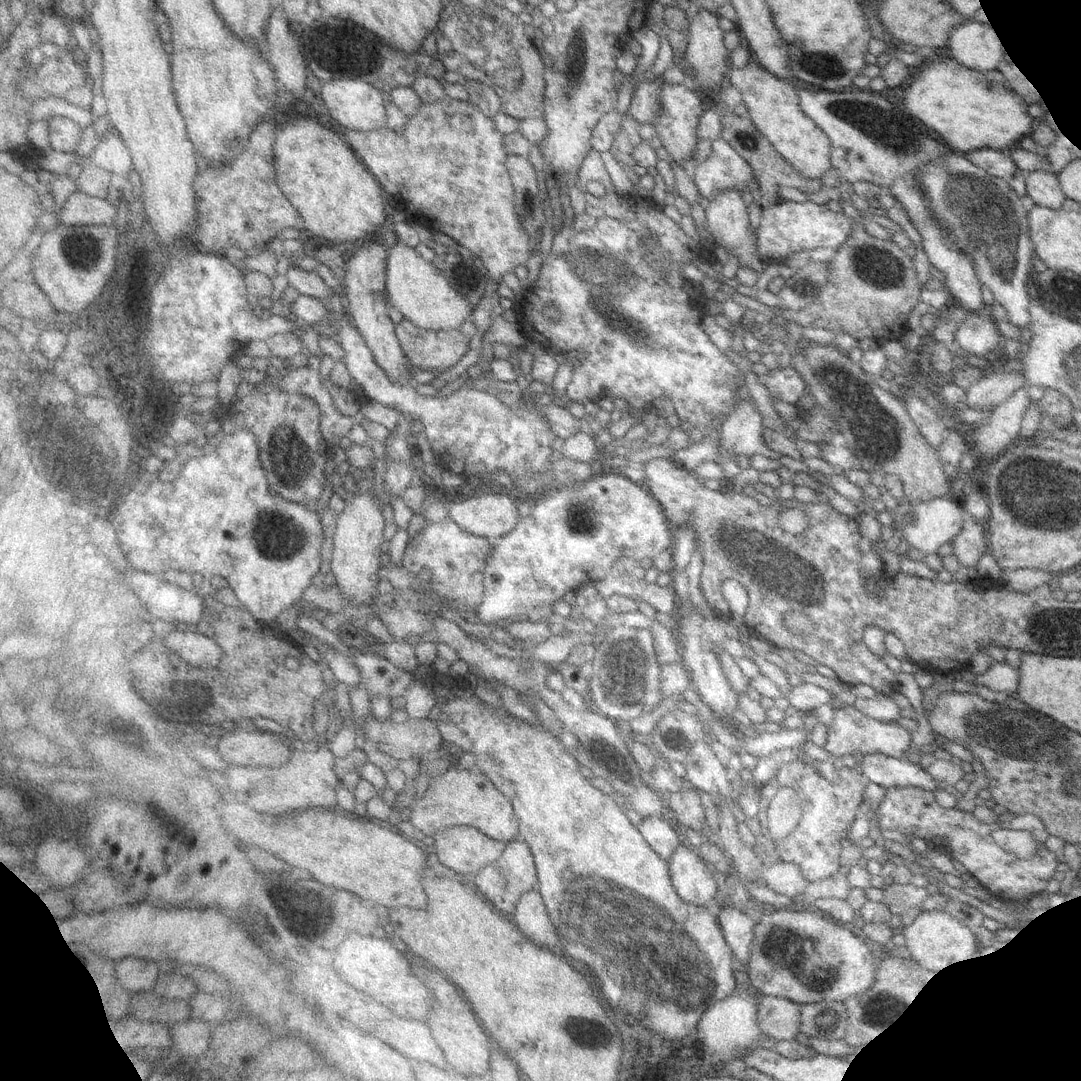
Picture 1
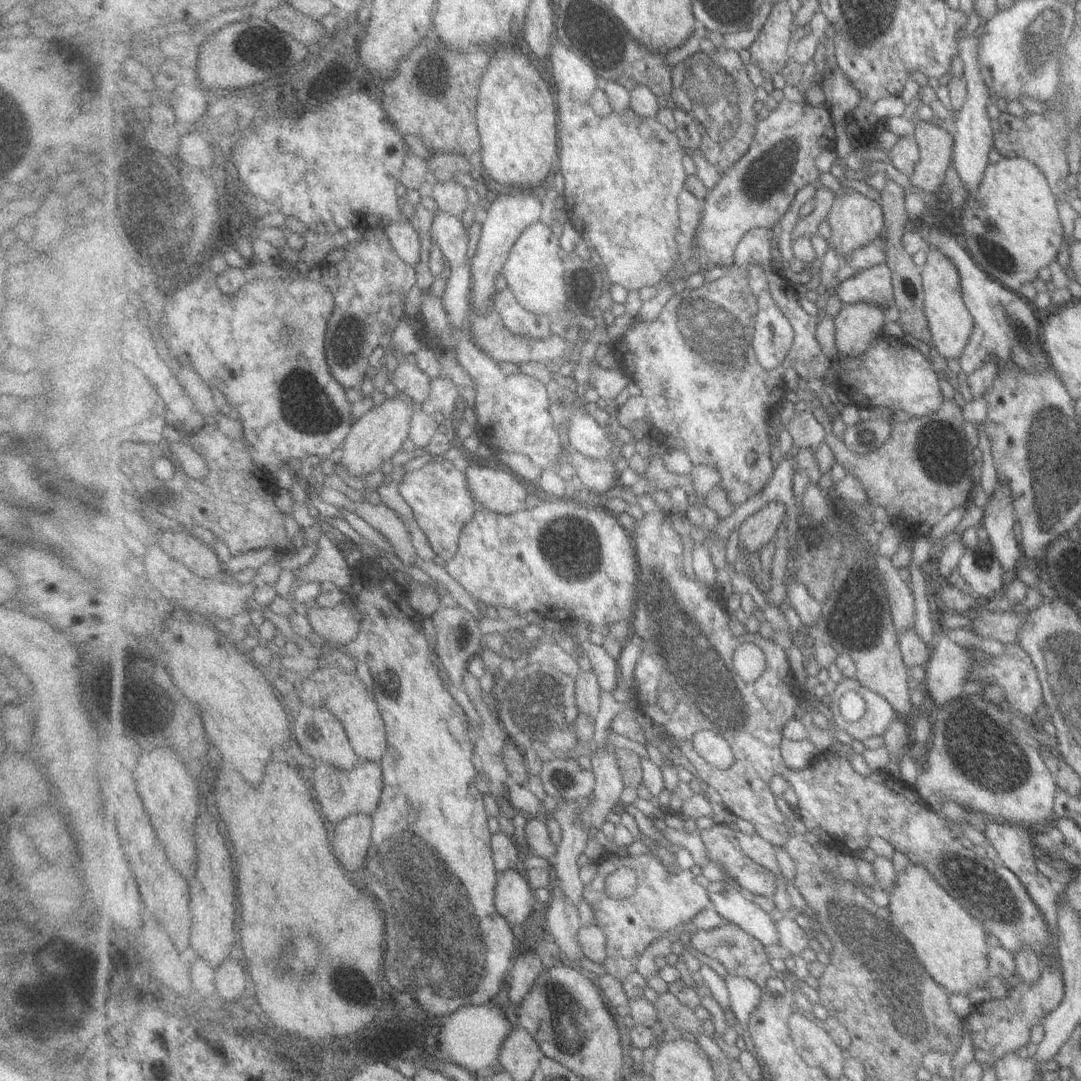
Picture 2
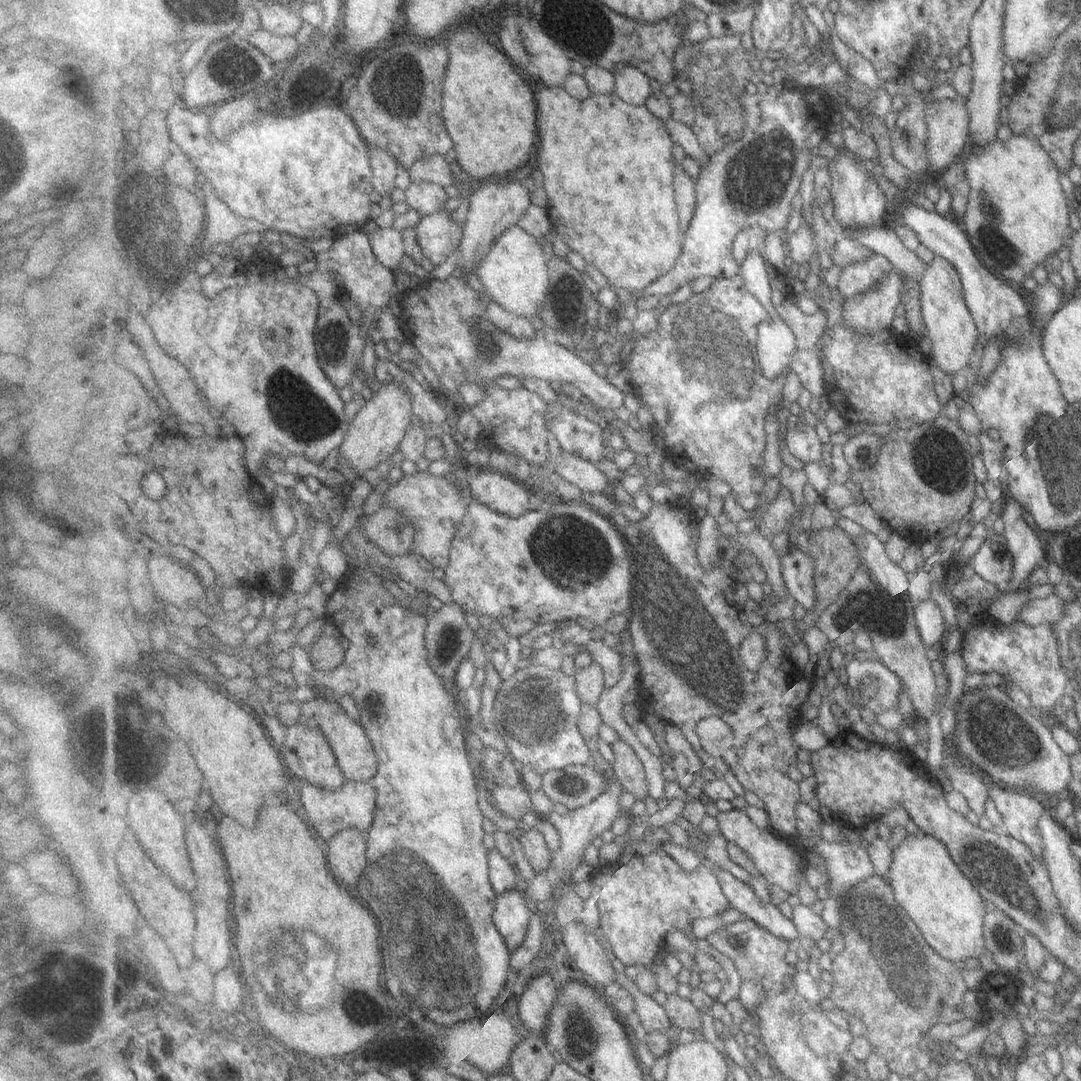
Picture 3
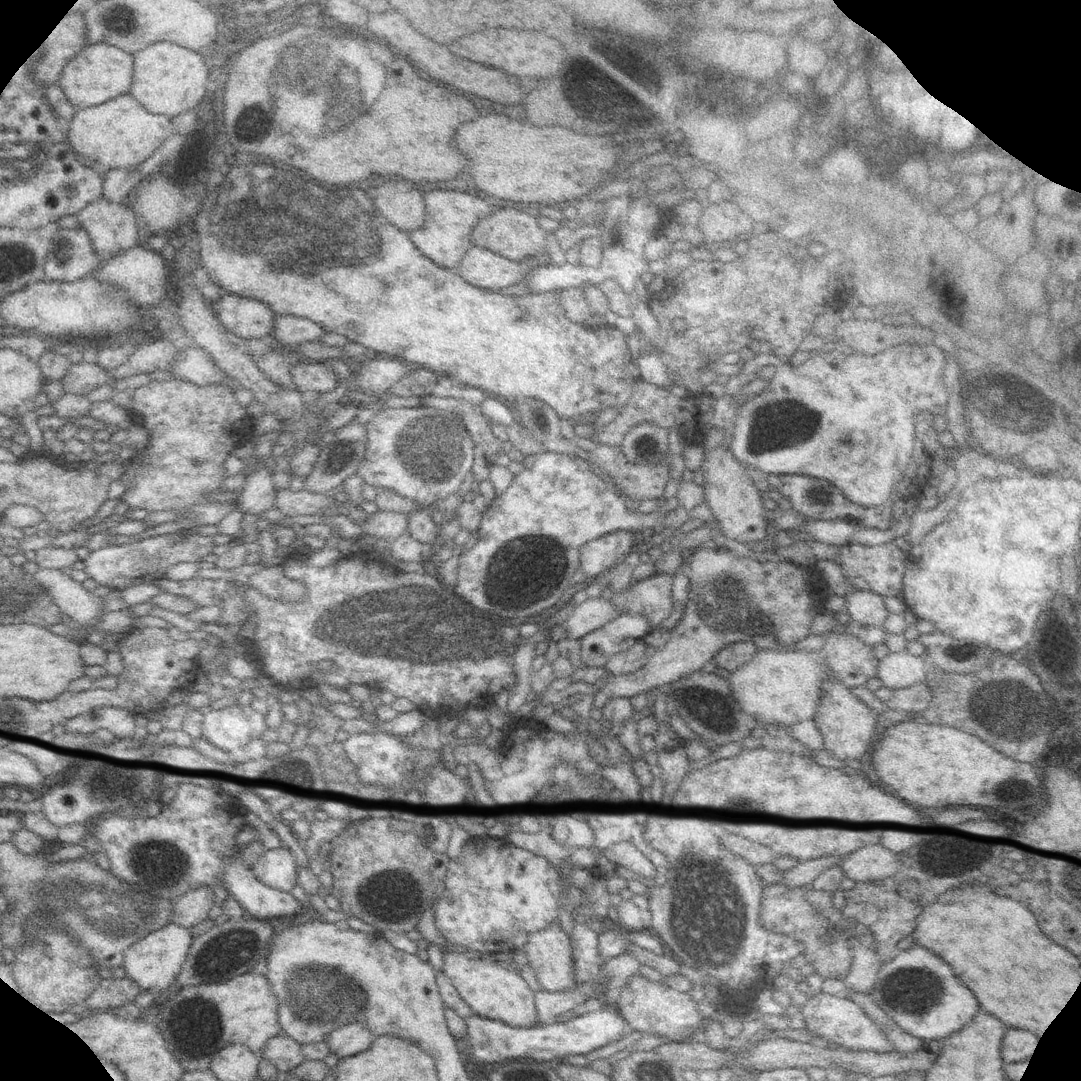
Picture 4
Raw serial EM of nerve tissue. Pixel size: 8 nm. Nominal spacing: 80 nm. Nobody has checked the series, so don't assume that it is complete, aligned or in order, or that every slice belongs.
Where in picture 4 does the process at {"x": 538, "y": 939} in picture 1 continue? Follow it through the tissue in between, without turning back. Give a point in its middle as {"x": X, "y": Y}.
{"x": 401, "y": 205}

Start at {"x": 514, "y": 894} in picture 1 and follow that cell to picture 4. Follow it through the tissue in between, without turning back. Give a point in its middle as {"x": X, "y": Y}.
{"x": 449, "y": 216}

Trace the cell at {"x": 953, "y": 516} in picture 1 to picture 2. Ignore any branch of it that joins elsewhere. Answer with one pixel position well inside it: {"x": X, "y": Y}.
{"x": 879, "y": 715}

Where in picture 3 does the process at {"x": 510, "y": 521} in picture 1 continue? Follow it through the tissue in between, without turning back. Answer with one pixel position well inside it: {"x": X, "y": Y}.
{"x": 502, "y": 493}

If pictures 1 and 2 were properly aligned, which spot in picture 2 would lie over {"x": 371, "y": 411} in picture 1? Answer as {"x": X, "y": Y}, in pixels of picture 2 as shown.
{"x": 440, "y": 351}

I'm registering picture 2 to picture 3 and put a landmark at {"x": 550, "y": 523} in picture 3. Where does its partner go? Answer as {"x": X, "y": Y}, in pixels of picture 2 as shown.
{"x": 549, "y": 516}

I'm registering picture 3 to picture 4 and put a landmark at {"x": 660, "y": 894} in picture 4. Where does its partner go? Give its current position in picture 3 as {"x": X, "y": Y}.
{"x": 761, "y": 232}

